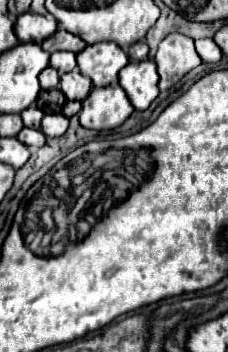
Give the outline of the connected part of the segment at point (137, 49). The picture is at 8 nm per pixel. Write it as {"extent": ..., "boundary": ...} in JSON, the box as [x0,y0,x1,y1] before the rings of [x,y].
{"extent":[128,41,148,61],"boundary":[[[146,41],[134,43],[134,45],[130,47],[128,55],[130,55],[132,61],[144,61],[144,59],[148,59],[148,45],[146,45]]]}

